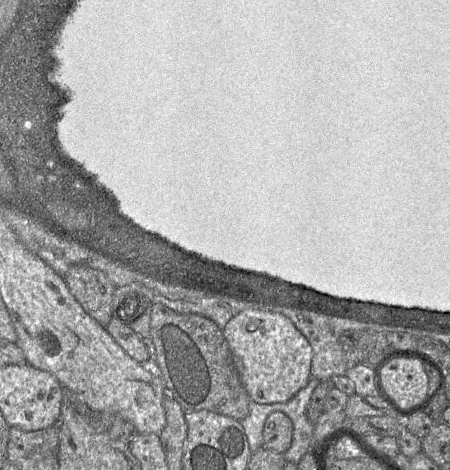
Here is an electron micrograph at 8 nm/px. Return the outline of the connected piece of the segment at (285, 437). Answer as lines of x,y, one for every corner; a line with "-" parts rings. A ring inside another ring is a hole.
274,411
266,418
263,427
263,447
283,454
291,445
293,424
281,411

